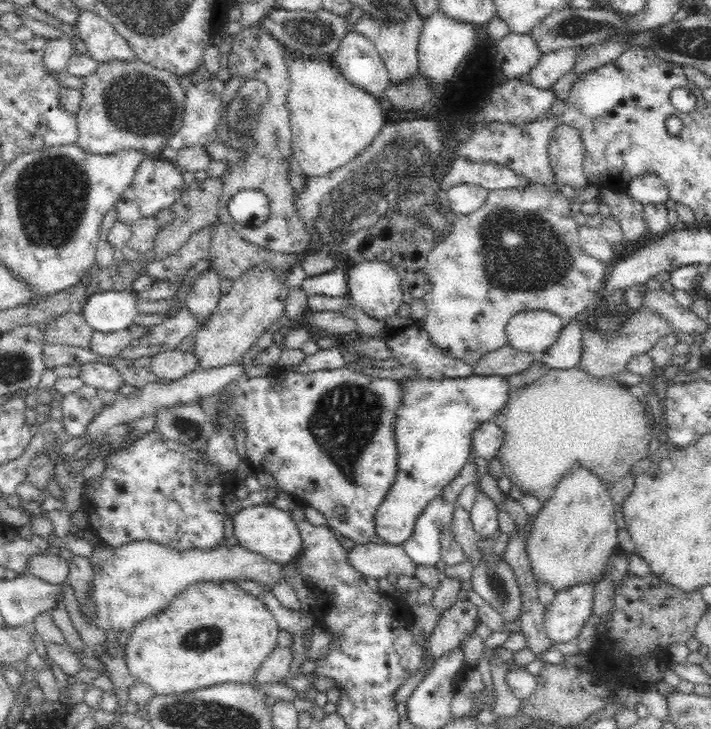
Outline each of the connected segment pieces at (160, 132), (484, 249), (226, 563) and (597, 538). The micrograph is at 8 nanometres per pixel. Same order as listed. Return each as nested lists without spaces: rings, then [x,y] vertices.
[[[114,59],[99,62],[92,74],[83,77],[83,82],[82,102],[76,114],[78,136],[75,143],[86,152],[107,155],[124,150],[143,150],[149,156],[160,156],[166,140],[182,126],[186,108],[186,87],[182,84],[182,79],[172,72],[156,68],[140,59]]]
[[[531,184],[516,188],[505,188],[489,191],[484,201],[484,204],[470,214],[458,216],[454,222],[452,230],[444,240],[428,254],[425,264],[425,280],[427,287],[425,288],[425,296],[423,302],[428,309],[428,315],[421,322],[422,328],[428,332],[428,336],[432,339],[432,343],[444,352],[444,354],[452,358],[466,361],[473,365],[477,360],[480,360],[484,354],[493,351],[494,349],[503,347],[507,344],[506,328],[508,320],[512,316],[528,310],[546,310],[547,312],[556,314],[564,322],[568,324],[570,320],[576,320],[578,314],[586,311],[588,306],[592,304],[593,297],[599,294],[604,279],[608,276],[606,273],[609,265],[593,259],[588,254],[582,251],[579,244],[579,231],[576,225],[576,213],[570,209],[571,200],[566,198],[560,191],[559,185],[552,184]]]
[[[135,540],[117,547],[101,542],[100,545],[93,548],[88,559],[93,570],[91,584],[91,596],[93,597],[91,599],[94,601],[94,612],[96,613],[95,621],[91,623],[102,630],[112,630],[116,635],[122,632],[129,634],[132,628],[142,622],[144,618],[160,614],[177,594],[198,581],[253,580],[272,587],[276,582],[285,580],[282,578],[284,565],[280,565],[264,555],[248,551],[238,544],[228,547],[225,540],[217,547],[207,551],[196,547],[178,551],[178,549],[172,549],[152,540]]]
[[[576,468],[562,478],[556,485],[552,496],[545,501],[540,512],[535,514],[530,536],[525,540],[525,549],[535,578],[549,584],[554,592],[594,580],[602,572],[606,560],[618,551],[617,533],[619,530],[614,515],[616,504],[610,496],[608,486],[587,468]]]

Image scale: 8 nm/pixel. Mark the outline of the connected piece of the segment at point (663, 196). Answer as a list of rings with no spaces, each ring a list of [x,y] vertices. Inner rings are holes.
[[[644,173],[630,179],[624,189],[634,200],[642,204],[664,204],[669,199],[664,180],[654,173]]]

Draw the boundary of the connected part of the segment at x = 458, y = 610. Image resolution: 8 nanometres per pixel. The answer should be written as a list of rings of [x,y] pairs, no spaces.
[[[468,599],[456,601],[450,608],[443,610],[435,629],[429,636],[429,649],[435,659],[440,658],[445,652],[460,649],[466,637],[474,631],[479,623],[478,609]]]

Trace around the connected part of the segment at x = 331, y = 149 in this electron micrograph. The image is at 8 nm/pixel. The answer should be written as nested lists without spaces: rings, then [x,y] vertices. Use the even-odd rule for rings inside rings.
[[[289,54],[286,107],[290,111],[293,156],[308,179],[348,164],[376,138],[385,125],[378,99],[348,82],[330,58]]]

